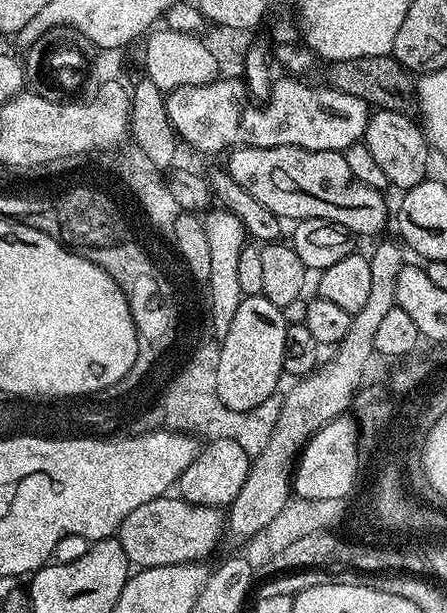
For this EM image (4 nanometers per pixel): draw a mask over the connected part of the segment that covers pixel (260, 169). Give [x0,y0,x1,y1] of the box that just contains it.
[225,145,389,237]

